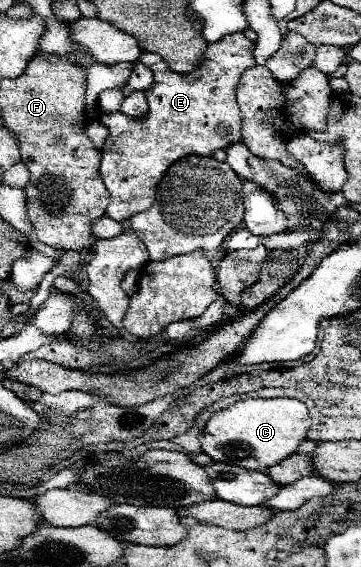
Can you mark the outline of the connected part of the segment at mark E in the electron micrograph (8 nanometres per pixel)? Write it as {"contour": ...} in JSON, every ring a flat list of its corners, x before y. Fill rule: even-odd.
{"contour":[[242,32,228,34,220,42,208,44,204,52,204,64,190,74,172,72,158,54,144,52,140,56,142,64,154,72,154,84,146,90,150,106,146,120,138,122,120,112,112,112,102,114,100,120,92,120,86,126,86,134,94,146,98,150,104,146,100,176,110,192,106,214,112,220,124,222,130,216,150,208,160,178,176,160,190,154,212,156,214,150,224,150,240,142,242,112,236,104,236,84,242,72,254,66,252,50,254,42,250,42]]}

